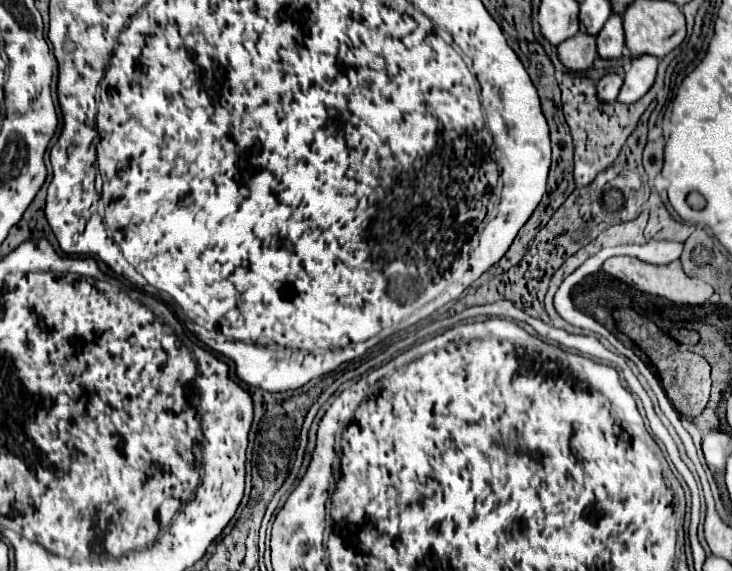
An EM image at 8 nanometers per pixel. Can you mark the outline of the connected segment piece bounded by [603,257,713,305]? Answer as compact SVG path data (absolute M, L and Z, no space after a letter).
M611 257L603 263L603 269L609 275L625 281L627 285L637 287L643 293L659 295L659 297L665 297L665 299L679 303L679 305L703 305L713 295L713 287L709 283L705 283L701 279L691 279L683 273L681 261L673 261L669 265L651 265L651 263L645 263L637 257Z

